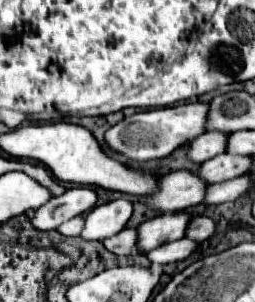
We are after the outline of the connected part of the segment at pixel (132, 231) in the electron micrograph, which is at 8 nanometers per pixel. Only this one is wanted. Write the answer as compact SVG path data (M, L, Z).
M124 228L116 236L104 240L104 246L116 254L116 256L130 256L130 254L142 254L136 246L138 242L138 230L136 228Z

